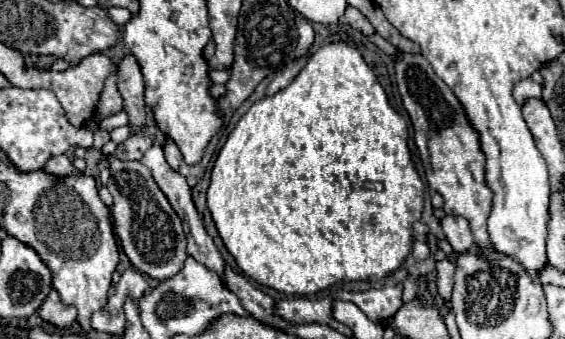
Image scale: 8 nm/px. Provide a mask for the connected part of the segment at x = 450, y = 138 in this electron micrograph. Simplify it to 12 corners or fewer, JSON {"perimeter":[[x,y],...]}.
{"perimeter":[[425,57],[395,59],[429,187],[489,259],[479,137]]}

